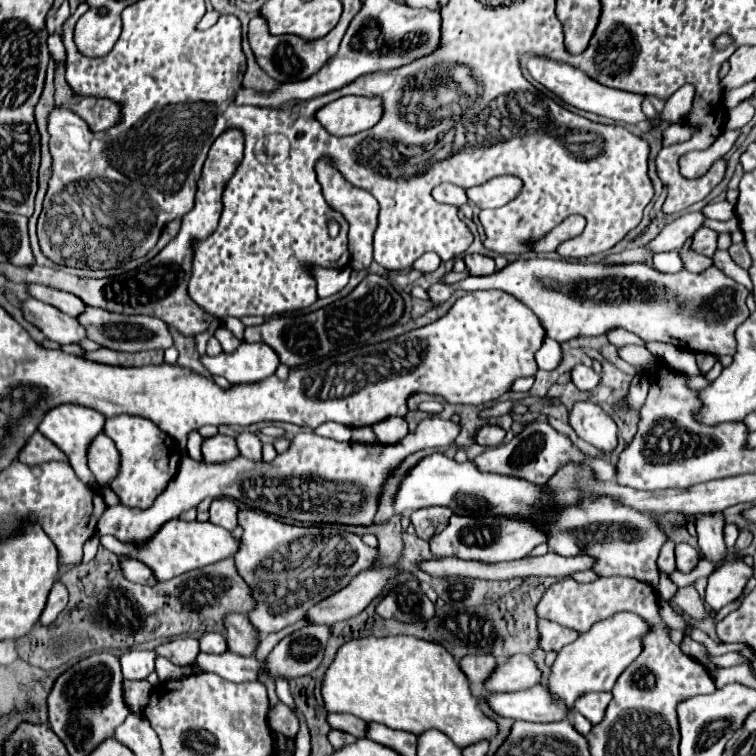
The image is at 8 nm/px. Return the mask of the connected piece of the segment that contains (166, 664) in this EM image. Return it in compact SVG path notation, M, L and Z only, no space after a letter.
M158 656L158 658L156 658L156 674L158 674L158 678L160 678L162 682L166 682L166 680L178 680L178 678L188 676L188 674L190 674L190 668L176 666L176 664L172 664L170 660Z

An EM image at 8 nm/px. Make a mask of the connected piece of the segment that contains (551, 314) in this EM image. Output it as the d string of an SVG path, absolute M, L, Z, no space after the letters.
M516 260L508 264L504 270L494 272L490 276L468 276L456 284L434 284L428 294L434 304L438 300L448 300L456 290L486 290L498 288L512 296L516 296L522 304L526 304L542 322L546 336L556 342L566 342L578 334L598 336L606 334L610 328L622 326L628 332L634 332L646 342L666 342L676 346L688 346L692 352L708 352L708 354L734 354L736 340L734 330L748 318L746 308L746 286L728 278L716 266L706 268L704 272L692 274L688 270L680 270L676 274L660 274L648 264L624 264L624 266L606 266L606 264L580 264L566 260Z

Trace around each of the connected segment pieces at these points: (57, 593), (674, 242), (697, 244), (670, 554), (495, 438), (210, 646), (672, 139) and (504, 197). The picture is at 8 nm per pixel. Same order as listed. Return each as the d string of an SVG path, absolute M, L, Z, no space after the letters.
M60 580L54 582L52 590L50 590L50 596L48 596L48 602L46 602L46 608L40 616L40 624L50 624L56 620L56 616L64 610L68 602L68 590L64 588L64 584Z
M690 212L690 214L682 214L680 218L668 222L660 234L656 238L652 238L646 246L642 246L644 250L648 250L650 254L660 254L660 252L670 252L676 250L684 244L686 238L690 238L704 222L704 216L700 212Z
M700 228L696 234L694 234L694 244L692 244L692 248L696 250L696 252L700 252L700 254L704 254L704 256L714 256L714 252L716 252L716 240L718 240L718 232L716 230L712 230L712 228Z
M668 540L666 544L664 544L664 548L660 550L660 556L658 556L658 568L662 568L664 572L668 572L668 574L672 574L674 570L676 570L676 558L674 558L674 542L672 540Z
M486 424L476 432L476 442L482 446L488 446L488 448L500 446L504 442L504 438L506 438L506 430L496 424Z
M204 634L200 638L200 650L208 652L208 654L224 654L228 650L226 640L222 634Z
M676 122L664 132L664 146L676 144L676 142L686 142L690 136L692 136L692 128L686 126L684 122Z
M496 176L482 186L472 186L466 190L468 200L478 208L500 208L512 202L522 188L522 180L518 176Z

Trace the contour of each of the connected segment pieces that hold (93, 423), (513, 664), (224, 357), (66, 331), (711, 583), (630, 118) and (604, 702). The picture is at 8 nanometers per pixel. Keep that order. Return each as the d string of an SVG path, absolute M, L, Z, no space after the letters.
M60 404L60 406L52 408L52 412L48 412L38 426L38 430L68 456L76 476L90 488L100 488L100 486L96 484L96 480L88 468L88 444L92 444L92 440L104 432L104 420L106 418L92 408L84 408L84 406L76 406L76 404Z
M516 654L508 658L506 664L498 666L484 686L490 692L516 692L522 688L532 688L534 684L540 684L540 680L542 670L538 664L526 654Z
M242 342L234 354L222 352L220 356L202 356L200 362L212 376L224 376L230 384L254 384L274 374L280 364L276 352L268 344Z
M30 298L30 300L24 300L22 310L28 322L38 326L50 340L58 344L78 344L86 338L84 326L76 318L60 312L50 304Z
M724 562L720 568L716 568L706 586L706 602L714 612L718 612L722 606L734 602L746 582L754 576L754 568L744 562Z
M538 56L528 60L528 72L536 82L546 86L550 92L556 92L556 96L560 96L566 104L570 104L574 108L594 112L598 116L606 116L606 118L612 118L612 120L624 122L624 124L642 122L642 100L644 100L644 96L640 96L640 94L630 94L624 90L602 86L574 66L560 64L554 60L546 60L546 58L538 58Z
M586 692L584 696L580 696L580 700L576 700L576 710L586 716L592 724L598 724L604 718L606 706L610 704L612 694L610 692Z

